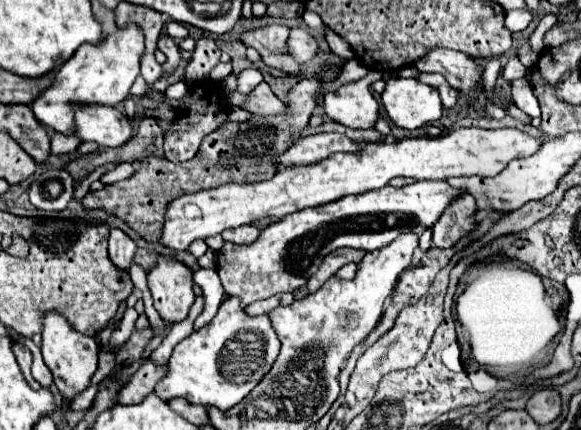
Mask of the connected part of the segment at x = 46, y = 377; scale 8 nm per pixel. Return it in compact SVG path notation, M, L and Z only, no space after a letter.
M22 337L17 341L28 347L33 354L31 372L34 379L38 381L42 387L49 387L53 383L53 376L44 364L40 347L35 345L34 342L27 337Z

